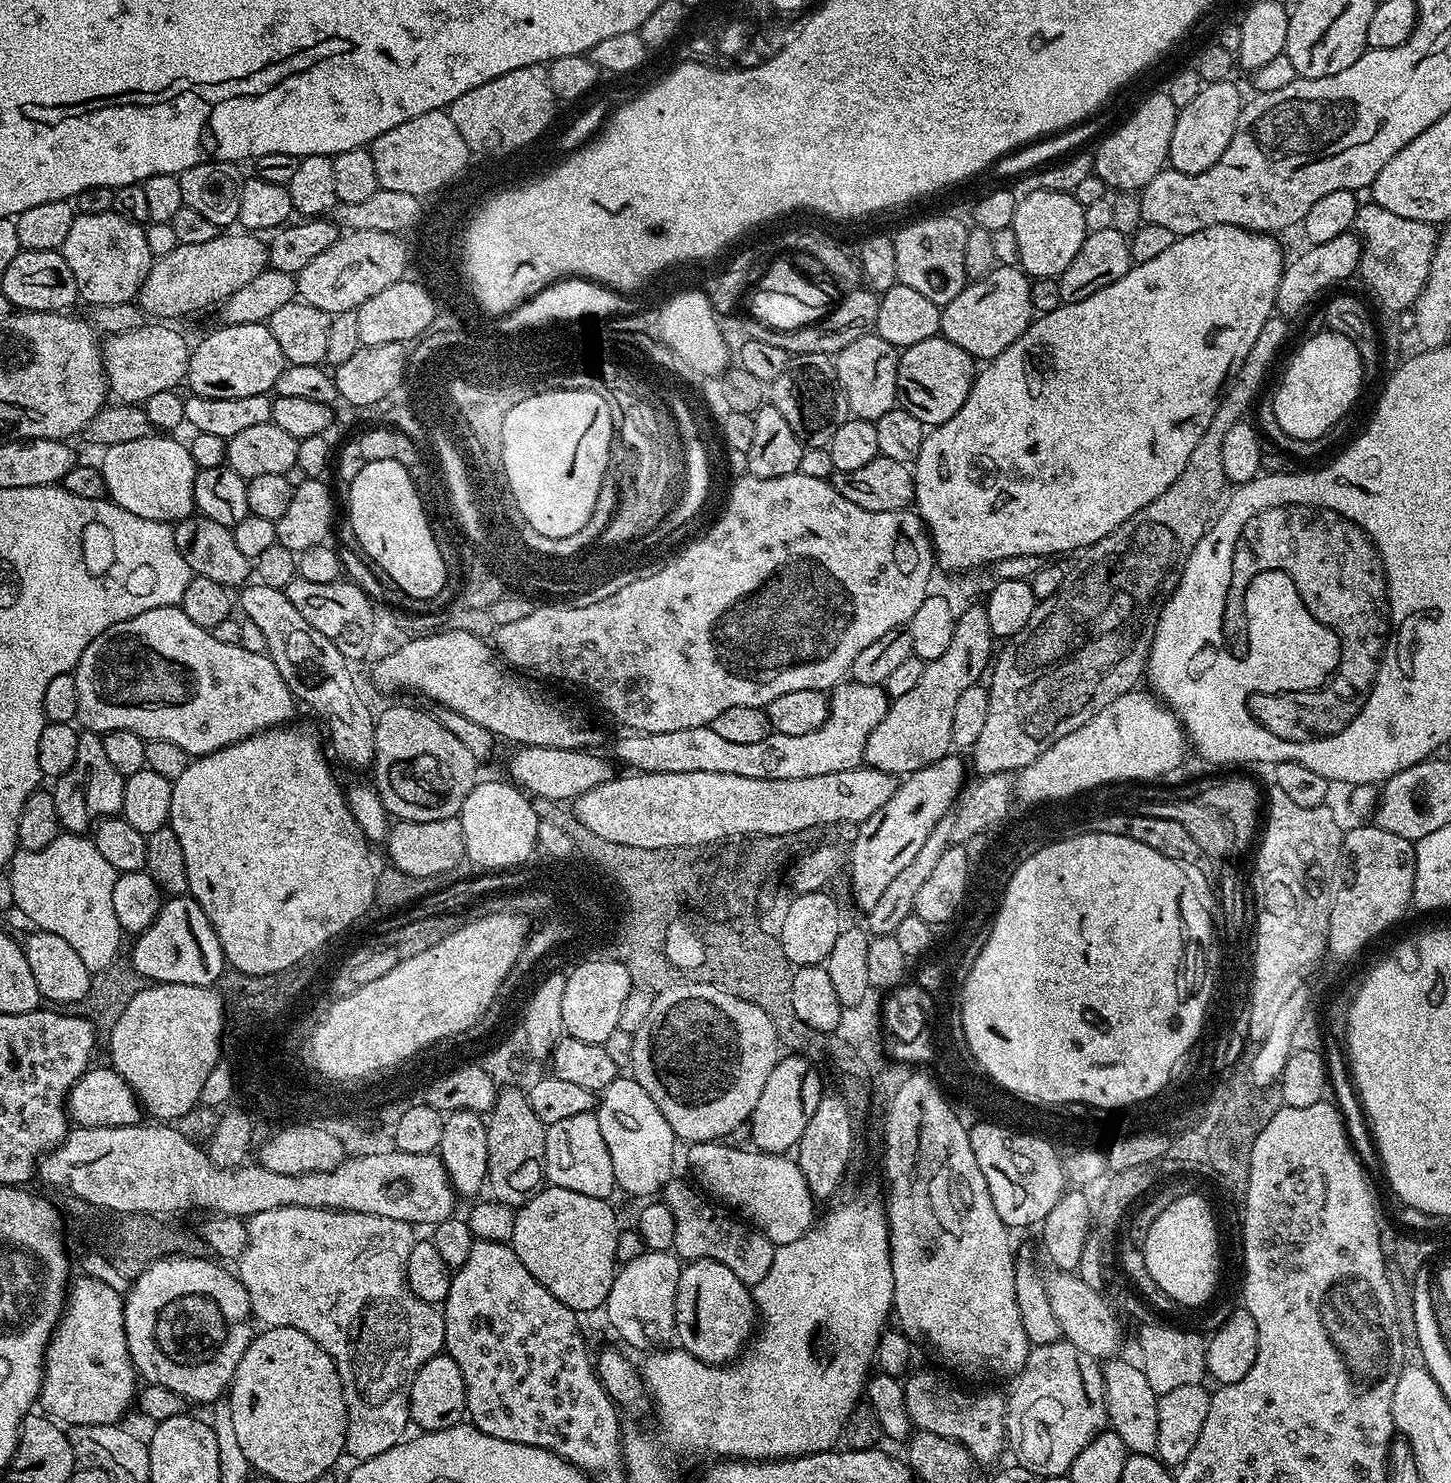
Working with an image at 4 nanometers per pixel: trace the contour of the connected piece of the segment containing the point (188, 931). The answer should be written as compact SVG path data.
M187 894L165 899L154 922L145 932L139 933L135 940L130 964L145 981L211 988L220 975L225 975L222 942L218 942L218 934L210 918L206 918L200 903Z

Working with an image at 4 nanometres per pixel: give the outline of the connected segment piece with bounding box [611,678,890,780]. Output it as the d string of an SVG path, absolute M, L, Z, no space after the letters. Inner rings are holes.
M848 678L831 689L828 717L818 730L810 734L772 734L762 742L728 741L711 726L690 730L666 730L666 734L641 732L624 734L613 746L611 755L625 764L625 769L637 772L709 772L710 774L742 774L742 778L814 778L817 774L838 774L838 770L859 768L864 764L866 738L886 718L890 697L878 684L863 684Z

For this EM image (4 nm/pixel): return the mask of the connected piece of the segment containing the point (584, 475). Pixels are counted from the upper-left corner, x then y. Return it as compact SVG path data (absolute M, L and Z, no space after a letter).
M560 388L554 392L534 394L533 397L526 398L524 402L518 403L506 415L505 426L502 428L502 458L504 459L502 476L503 479L508 479L508 488L512 491L511 503L525 515L526 522L530 522L531 526L535 524L580 524L581 526L586 526L586 522L590 522L590 514L594 510L594 502L598 498L598 490L602 486L604 479L609 475L608 455L610 454L610 446L613 439L614 408L599 392Z

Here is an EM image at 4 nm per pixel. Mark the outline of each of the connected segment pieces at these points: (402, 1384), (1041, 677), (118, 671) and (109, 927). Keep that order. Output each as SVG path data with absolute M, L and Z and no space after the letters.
M282 1206L278 1210L262 1210L262 1214L254 1214L253 1216L247 1217L246 1223L248 1225L248 1245L246 1250L241 1254L238 1261L238 1279L242 1282L242 1286L246 1290L248 1295L248 1306L251 1315L255 1317L257 1321L261 1320L261 1325L270 1328L293 1328L294 1330L302 1330L302 1334L306 1334L310 1338L314 1338L314 1342L318 1342L326 1351L330 1354L330 1358L336 1363L336 1369L340 1375L340 1381L344 1387L344 1401L348 1407L348 1429L346 1430L346 1442L344 1443L344 1451L350 1457L353 1456L353 1461L359 1462L362 1460L369 1460L374 1458L378 1454L382 1454L387 1448L392 1447L393 1444L397 1443L405 1435L403 1434L407 1428L410 1428L410 1417L408 1414L408 1403L410 1402L410 1386L414 1382L414 1378L418 1374L418 1370L425 1364L430 1358L441 1355L444 1346L444 1313L435 1304L427 1304L422 1302L422 1298L418 1298L410 1290L408 1280L406 1278L406 1262L410 1258L410 1250L416 1243L418 1243L418 1236L415 1236L413 1225L402 1222L398 1218L382 1218L381 1216L375 1216L374 1214L366 1214L365 1212L337 1212L335 1210L329 1210L326 1208L303 1208L302 1206Z
M1274 314L1266 326L1262 326L1258 338L1254 338L1254 346L1250 346L1250 354L1240 361L1234 379L1217 403L1210 426L1202 434L1202 441L1194 446L1186 462L1186 470L1182 470L1172 485L1158 494L1158 498L1154 498L1156 504L1150 502L1148 512L1144 512L1144 520L1148 520L1148 524L1122 522L1122 526L1106 534L1106 538L1091 544L1081 555L1084 557L1072 569L1069 567L1065 571L1060 589L1050 598L1039 601L1034 614L1030 614L1030 622L1026 622L1023 630L1005 643L1008 645L1001 652L999 649L990 668L992 681L986 684L990 714L986 714L982 735L970 749L977 777L999 772L1019 773L1020 769L1030 766L1046 749L1054 746L1058 738L1066 738L1066 734L1078 730L1078 726L1086 726L1086 722L1090 722L1098 710L1106 710L1114 698L1133 691L1139 685L1136 684L1139 680L1141 683L1148 667L1148 655L1160 612L1173 590L1180 585L1184 567L1194 546L1198 546L1213 523L1214 513L1226 492L1220 480L1229 483L1226 470L1220 472L1222 438L1230 427L1241 423L1243 416L1240 415L1252 403L1252 407L1257 403L1261 395L1260 383L1267 378L1276 360L1276 351L1288 340L1288 324L1285 317Z
M178 606L171 608L155 608L146 610L146 614L138 614L126 622L118 622L110 626L80 656L80 661L76 663L74 669L76 685L78 686L78 714L76 720L84 723L83 727L89 732L106 733L114 730L130 730L138 734L144 741L161 740L162 742L175 742L186 750L189 757L195 758L205 756L214 750L222 750L231 744L237 744L240 740L245 740L247 736L254 736L258 732L267 732L269 728L284 726L295 710L297 701L294 699L292 691L286 686L282 674L278 674L278 666L265 653L255 653L244 649L241 644L230 645L225 642L218 642L214 634L186 618L186 614Z
M61 832L52 842L40 851L17 849L8 863L11 878L11 890L14 893L15 909L25 914L34 924L35 929L57 934L65 939L75 951L78 958L85 963L88 972L97 973L111 967L119 950L124 931L114 911L114 884L119 872L111 866L98 850L93 839L81 833Z

